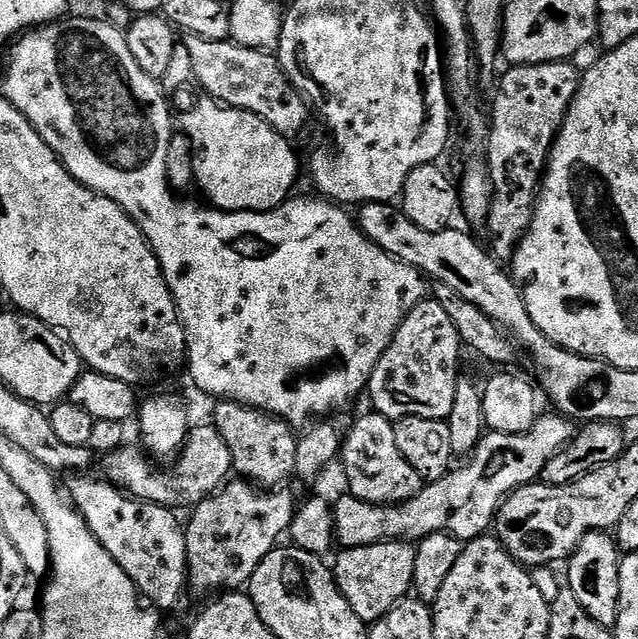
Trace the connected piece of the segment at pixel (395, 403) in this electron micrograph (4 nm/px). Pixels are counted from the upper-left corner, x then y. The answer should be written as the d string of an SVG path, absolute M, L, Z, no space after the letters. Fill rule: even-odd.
M433 297L421 299L396 329L392 345L384 349L372 373L368 396L374 402L373 410L391 421L404 417L446 419L452 413L452 401L456 397L462 351L462 338L456 333L448 312Z

